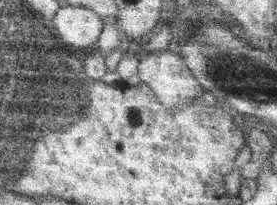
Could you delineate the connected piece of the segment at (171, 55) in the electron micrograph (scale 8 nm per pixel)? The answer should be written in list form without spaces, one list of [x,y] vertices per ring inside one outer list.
[[[170,48],[148,52],[141,55],[138,76],[167,107],[189,104],[208,89],[195,78],[185,62],[179,52]]]

